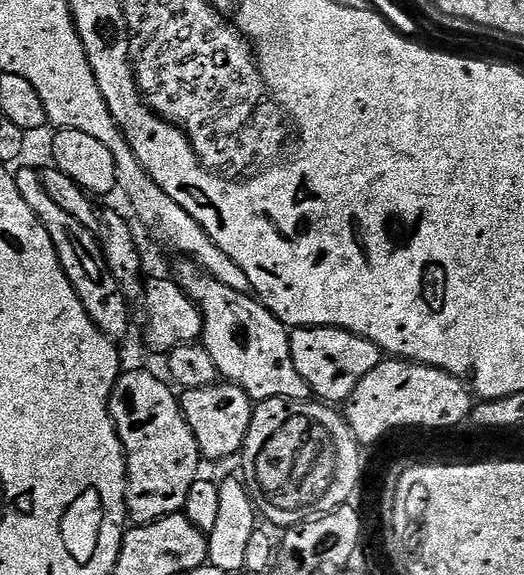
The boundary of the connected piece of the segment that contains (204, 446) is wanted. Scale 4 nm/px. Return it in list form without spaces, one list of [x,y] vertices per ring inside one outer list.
[[[217,381],[202,389],[184,391],[183,394],[179,396],[180,407],[183,409],[186,421],[198,441],[201,456],[203,456],[205,460],[228,459],[231,455],[239,456],[241,454],[244,442],[246,441],[246,433],[250,429],[250,421],[252,420],[254,410],[253,400],[248,400],[248,393],[245,388],[234,385],[233,383]]]

